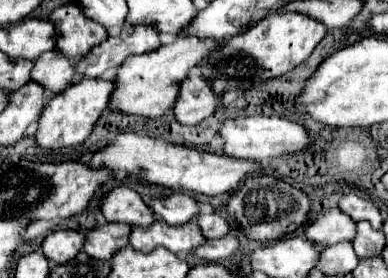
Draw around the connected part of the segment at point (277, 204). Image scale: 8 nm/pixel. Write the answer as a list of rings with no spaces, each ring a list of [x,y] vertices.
[[[256,175],[250,181],[244,181],[228,203],[228,213],[242,229],[242,233],[248,239],[260,243],[270,243],[282,239],[288,233],[294,233],[300,225],[308,221],[310,209],[310,197],[302,189],[296,189],[272,175]]]

